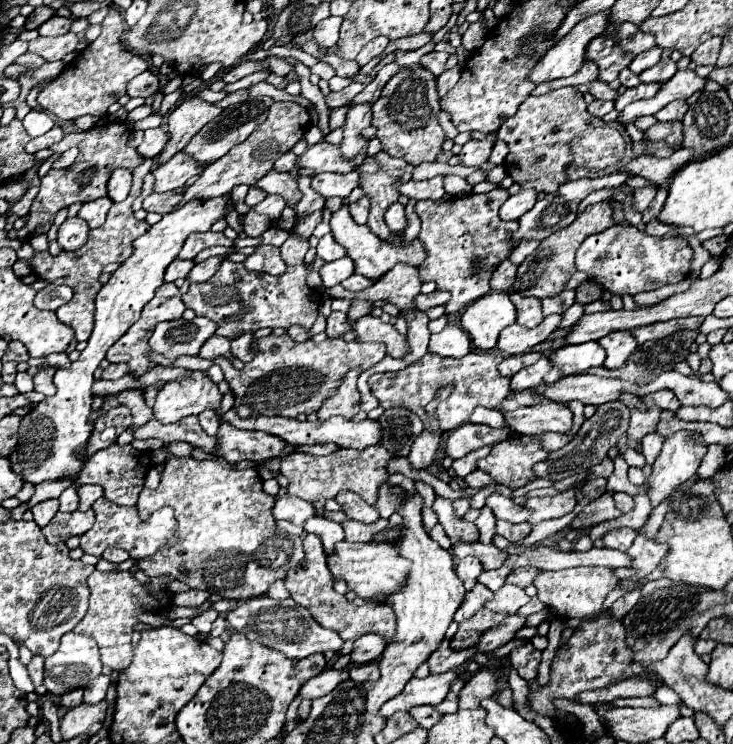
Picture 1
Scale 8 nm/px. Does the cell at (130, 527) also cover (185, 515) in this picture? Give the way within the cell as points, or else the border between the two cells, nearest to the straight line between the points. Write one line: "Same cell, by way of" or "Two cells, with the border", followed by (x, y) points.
Two cells, with the border (136, 507), (142, 520), (148, 519), (154, 512), (162, 508), (173, 508), (177, 522), (176, 538)

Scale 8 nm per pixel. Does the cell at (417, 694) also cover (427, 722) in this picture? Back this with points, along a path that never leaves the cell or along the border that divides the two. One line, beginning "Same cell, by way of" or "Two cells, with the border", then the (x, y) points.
Two cells, with the border (408, 711), (411, 710), (414, 706), (430, 705), (434, 707)

